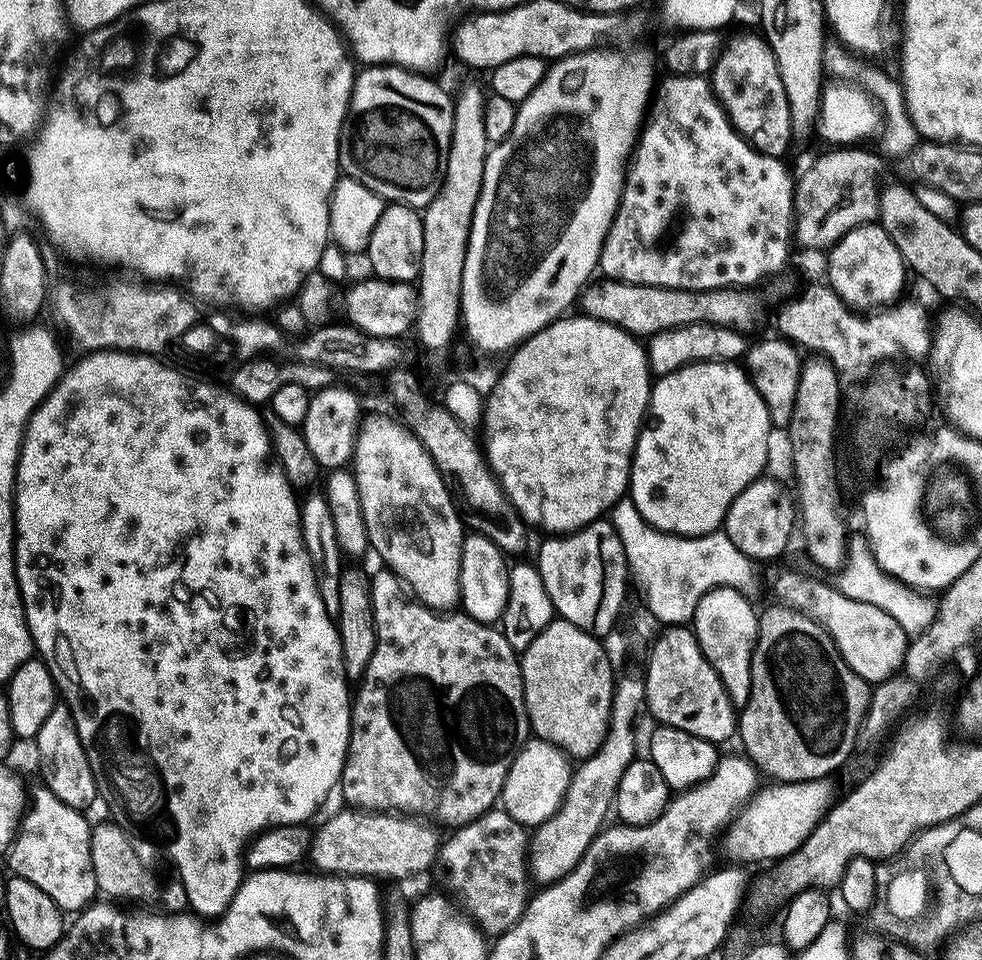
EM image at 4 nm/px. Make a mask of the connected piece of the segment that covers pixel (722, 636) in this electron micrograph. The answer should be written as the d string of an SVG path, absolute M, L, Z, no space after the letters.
M716 588L702 597L694 617L696 640L710 654L729 696L736 702L747 701L752 693L752 655L756 653L756 640L760 635L758 608L748 600L751 599L736 588Z

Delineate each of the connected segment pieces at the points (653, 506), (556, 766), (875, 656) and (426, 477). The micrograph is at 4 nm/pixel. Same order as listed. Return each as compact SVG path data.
M739 363L688 364L686 367L673 372L663 373L653 385L650 426L643 429L637 440L636 453L632 459L630 498L636 509L640 511L641 518L646 523L652 524L660 532L671 532L674 536L706 536L709 532L717 531L723 525L734 498L738 498L738 494L742 494L742 490L746 490L746 486L750 486L765 475L764 467L768 464L768 439L771 438L772 432L774 433L774 425L768 413L766 402L762 400L747 371Z
M529 739L518 758L514 758L510 774L506 774L504 788L500 791L503 811L509 812L519 824L525 826L546 823L563 807L573 773L574 764L567 752L548 740Z
M800 572L778 573L772 584L772 592L776 595L777 605L792 608L814 623L821 624L842 654L846 666L850 666L850 670L868 681L869 685L875 686L883 680L890 680L903 669L910 636L898 621L886 614L886 610L858 602L842 594L839 587L832 585L831 588Z
M374 416L370 420L365 419L360 427L356 439L356 455L354 457L354 475L358 494L362 502L362 514L368 530L368 540L374 552L384 559L383 563L397 572L411 590L412 594L420 603L427 605L428 608L437 610L452 610L460 604L460 560L456 557L456 523L462 519L461 513L456 512L458 509L457 501L451 492L448 491L448 485L440 471L436 468L436 463L430 458L430 454L425 450L424 444L419 437L410 436L396 421L391 420L388 416Z

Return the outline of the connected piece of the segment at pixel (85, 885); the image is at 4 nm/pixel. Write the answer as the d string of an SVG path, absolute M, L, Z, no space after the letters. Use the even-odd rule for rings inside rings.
M37 786L31 789L30 803L21 815L16 830L8 846L8 872L13 876L34 882L38 890L50 894L54 902L65 914L76 914L97 899L98 889L94 876L94 862L90 856L90 838L93 825L83 811L66 806L48 788Z

